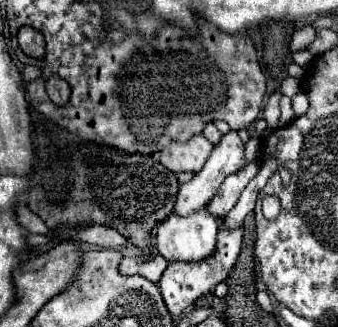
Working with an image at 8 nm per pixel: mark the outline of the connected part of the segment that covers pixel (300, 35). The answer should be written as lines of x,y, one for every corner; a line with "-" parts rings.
302,25
302,27
294,33
294,37
292,37
292,53
302,51
308,43
314,41
314,37
316,37
314,27
312,27
312,25

